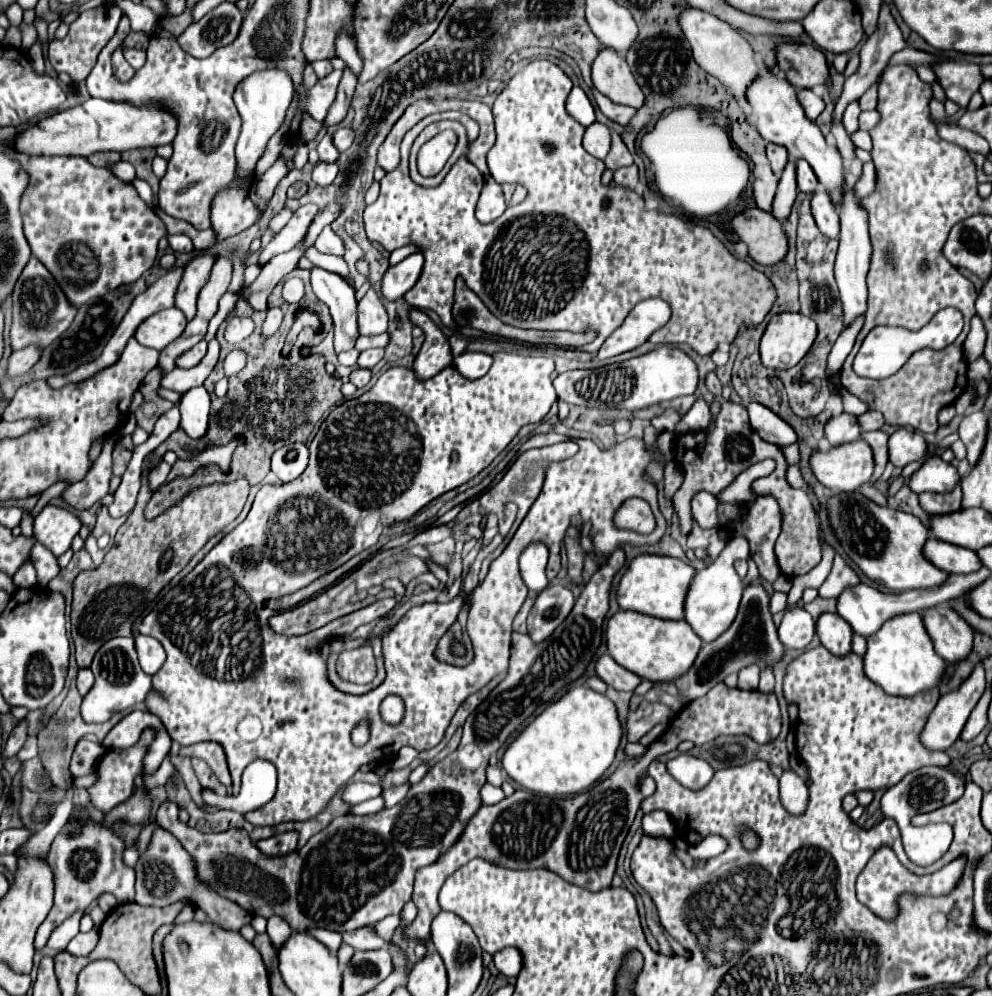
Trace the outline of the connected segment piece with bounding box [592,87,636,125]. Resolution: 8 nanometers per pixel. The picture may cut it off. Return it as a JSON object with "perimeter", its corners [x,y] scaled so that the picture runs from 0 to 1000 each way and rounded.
{"perimeter":[[[597,87],[597,91],[599,91],[599,97],[601,97],[601,101],[603,101],[603,107],[607,109],[607,113],[609,113],[613,119],[617,119],[617,121],[621,121],[621,123],[625,123],[625,126],[633,126],[633,123],[637,121],[637,117],[641,115],[641,109],[639,109],[639,107],[621,105],[621,103],[617,103],[613,97],[609,97],[607,93],[603,93],[599,87]]]}

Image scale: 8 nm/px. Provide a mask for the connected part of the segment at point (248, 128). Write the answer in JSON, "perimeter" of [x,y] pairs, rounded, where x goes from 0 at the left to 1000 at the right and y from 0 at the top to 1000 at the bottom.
{"perimeter":[[[282,67],[258,71],[240,83],[238,93],[236,93],[236,103],[244,117],[244,134],[238,144],[240,178],[250,178],[258,174],[258,162],[266,154],[270,140],[282,130],[288,109],[294,101],[294,93],[296,93],[296,83],[292,75]]]}

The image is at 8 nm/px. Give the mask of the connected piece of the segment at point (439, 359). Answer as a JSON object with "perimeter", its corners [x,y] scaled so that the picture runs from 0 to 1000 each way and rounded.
{"perimeter":[[[415,308],[411,312],[411,318],[429,336],[425,350],[417,360],[417,377],[419,377],[421,383],[427,383],[427,381],[438,379],[440,374],[444,374],[452,366],[456,366],[456,354],[454,354],[454,346],[452,346],[450,338],[433,322],[433,318],[427,312]]]}

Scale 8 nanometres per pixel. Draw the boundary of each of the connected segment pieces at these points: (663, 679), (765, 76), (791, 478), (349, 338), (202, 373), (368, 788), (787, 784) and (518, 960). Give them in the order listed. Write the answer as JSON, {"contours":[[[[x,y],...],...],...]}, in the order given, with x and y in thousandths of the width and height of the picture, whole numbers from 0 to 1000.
{"contours":[[[[623,613],[617,617],[611,630],[611,642],[617,662],[655,686],[675,686],[690,678],[708,650],[706,640],[698,634],[694,623],[671,623],[641,613]]],[[[772,69],[770,73],[764,73],[764,77],[754,85],[752,107],[754,107],[754,113],[752,113],[754,121],[764,130],[770,142],[790,146],[798,158],[813,160],[817,168],[823,172],[825,182],[833,188],[839,202],[845,204],[849,198],[853,170],[849,166],[845,150],[841,146],[835,146],[833,138],[827,134],[823,123],[819,123],[810,115],[810,109],[806,107],[806,101],[802,97],[802,89],[792,79],[786,79],[780,71]]],[[[796,467],[792,479],[794,479],[794,485],[796,485],[798,489],[802,489],[802,491],[808,491],[808,489],[810,489],[810,481],[808,481],[808,477],[806,477],[806,469],[804,469],[804,467]]],[[[323,268],[313,270],[313,286],[317,296],[333,308],[337,320],[337,350],[339,354],[353,352],[361,340],[359,300],[351,280]]],[[[216,339],[210,344],[208,358],[202,362],[202,366],[198,366],[194,370],[177,368],[173,374],[169,374],[163,381],[162,389],[173,391],[180,395],[188,395],[188,393],[196,389],[204,388],[220,362],[220,352],[222,352],[222,346]]],[[[355,786],[349,790],[347,794],[347,804],[357,808],[357,806],[365,806],[369,802],[375,802],[379,798],[385,796],[385,790],[383,788],[373,788],[373,786]]],[[[800,774],[786,780],[786,804],[796,818],[808,818],[815,810],[815,788]]],[[[510,951],[510,953],[502,955],[498,959],[498,967],[500,967],[500,971],[502,971],[504,977],[508,977],[510,981],[516,981],[516,983],[522,981],[524,975],[526,975],[526,971],[528,971],[526,957],[520,951]]]]}

